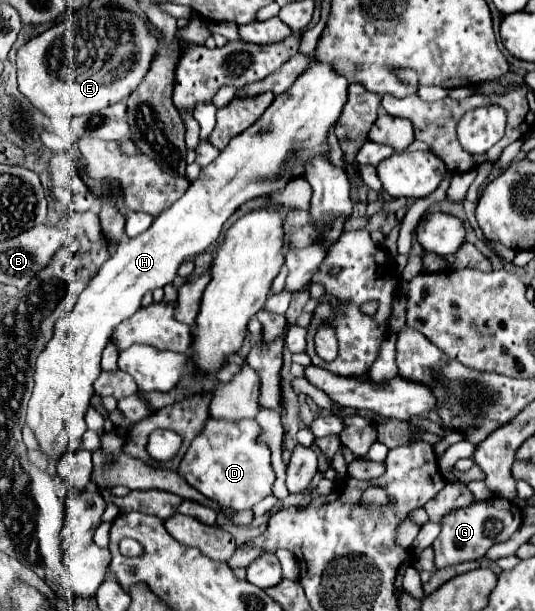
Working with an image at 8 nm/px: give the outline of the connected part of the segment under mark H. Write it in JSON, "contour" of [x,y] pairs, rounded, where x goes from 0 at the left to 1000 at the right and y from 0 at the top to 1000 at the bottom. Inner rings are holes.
{"contour":[[[589,103],[559,123],[536,152],[514,159],[510,172],[477,205],[436,224],[409,257],[376,277],[376,286],[353,303],[346,319],[290,355],[271,381],[215,404],[136,506],[107,525],[99,555],[65,594],[65,633],[54,653],[50,696],[65,705],[77,738],[95,755],[148,732],[151,712],[163,702],[159,673],[178,643],[174,627],[189,610],[189,574],[215,532],[256,512],[275,476],[320,463],[342,427],[376,417],[406,394],[417,365],[447,336],[529,309],[548,290],[566,290],[566,270],[585,254],[615,247],[607,221],[641,182],[649,139],[619,110]]]}

